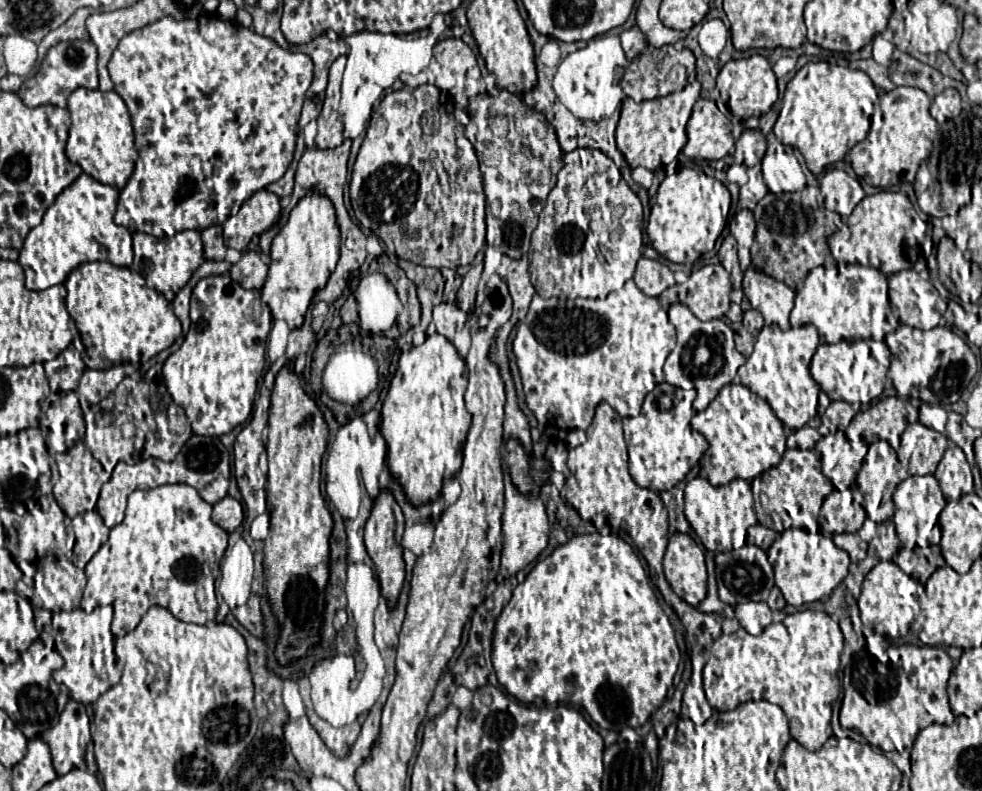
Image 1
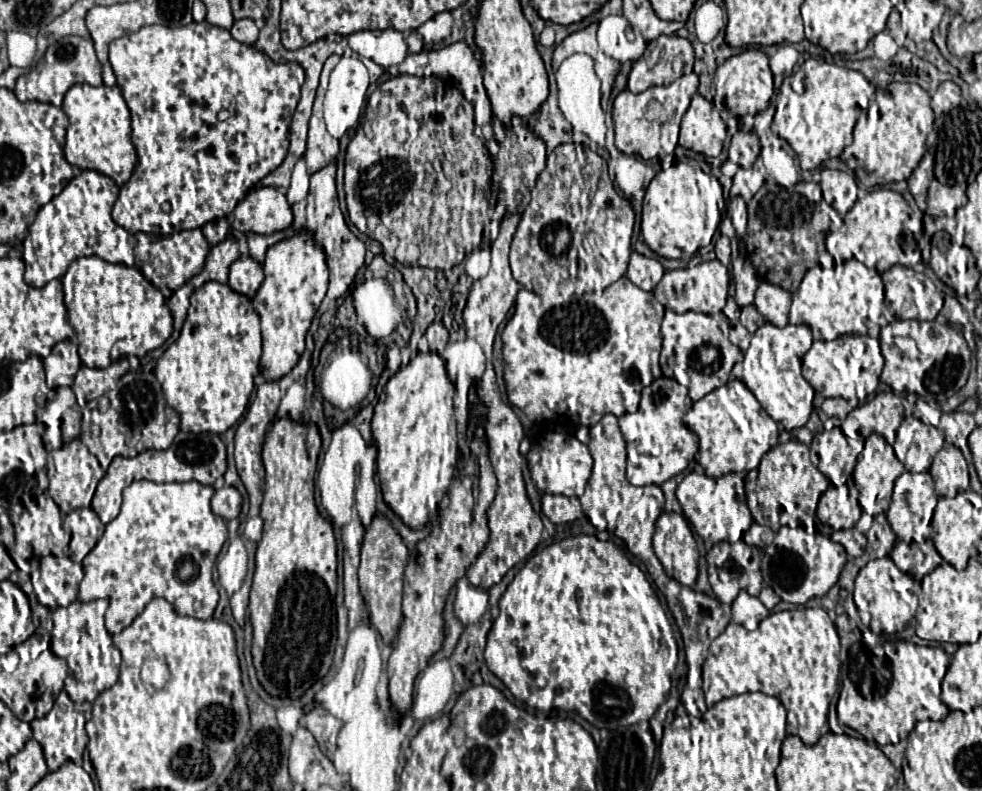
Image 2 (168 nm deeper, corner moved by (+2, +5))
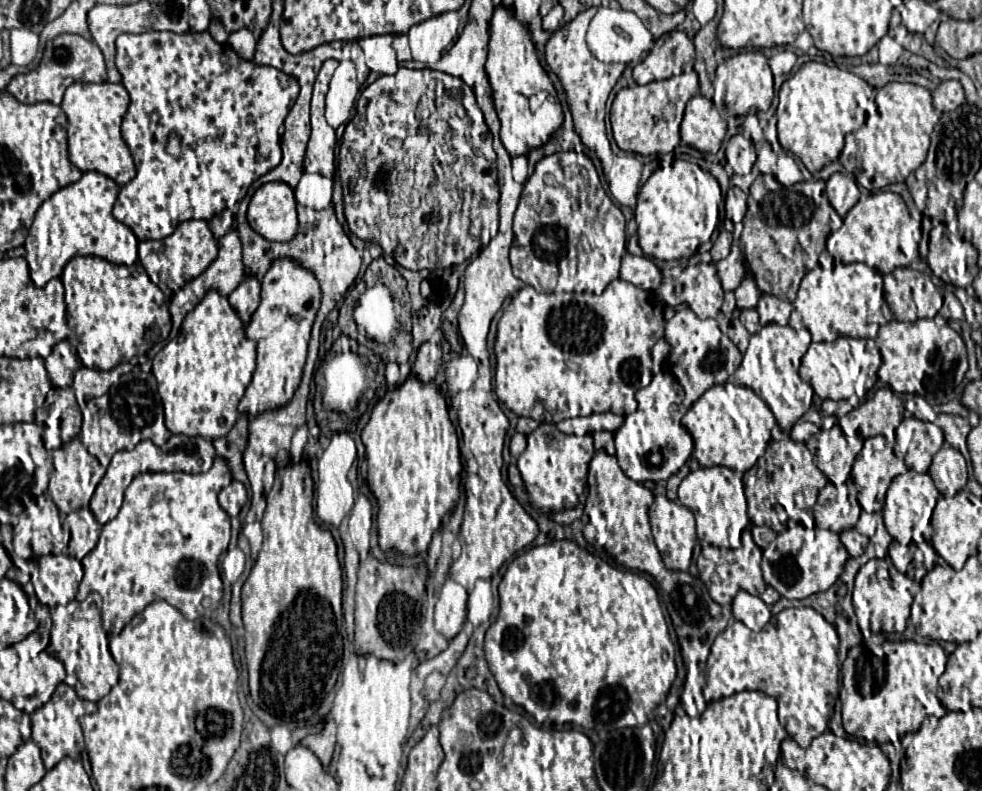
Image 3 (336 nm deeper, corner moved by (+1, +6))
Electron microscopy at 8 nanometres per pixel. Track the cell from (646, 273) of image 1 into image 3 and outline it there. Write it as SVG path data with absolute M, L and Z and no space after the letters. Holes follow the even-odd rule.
M627 253L621 259L619 279L633 283L635 287L641 287L645 291L657 291L661 285L661 271L657 269L657 265L651 259Z

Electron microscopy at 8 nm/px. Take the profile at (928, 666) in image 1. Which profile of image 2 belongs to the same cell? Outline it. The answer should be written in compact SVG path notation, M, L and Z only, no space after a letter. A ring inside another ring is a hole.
M904 640L886 642L884 651L886 658L878 658L868 646L860 642L850 648L848 660L841 667L842 690L838 699L838 722L854 728L866 740L874 740L880 746L894 744L898 750L902 750L902 744L906 742L916 722L942 720L950 712L940 698L940 684L948 668L948 654L940 646L916 646Z

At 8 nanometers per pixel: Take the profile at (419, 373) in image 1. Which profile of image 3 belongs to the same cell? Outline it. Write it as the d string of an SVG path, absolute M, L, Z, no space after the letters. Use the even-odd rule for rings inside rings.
M411 375L403 385L387 391L387 395L373 407L371 419L365 425L361 439L367 449L367 483L377 499L379 547L383 551L397 549L409 557L425 553L433 533L441 527L443 517L457 505L463 471L459 457L459 439L449 419L445 397L435 387L435 381L423 385L415 375Z

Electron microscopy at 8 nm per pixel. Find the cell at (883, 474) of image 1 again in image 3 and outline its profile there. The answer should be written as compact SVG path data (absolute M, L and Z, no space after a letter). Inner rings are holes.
M869 437L853 463L851 477L859 491L859 505L867 513L883 509L885 491L893 477L907 472L904 461L897 459L893 447L883 437Z

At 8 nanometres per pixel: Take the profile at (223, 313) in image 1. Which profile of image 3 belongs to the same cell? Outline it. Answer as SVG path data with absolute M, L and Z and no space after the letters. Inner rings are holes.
M209 291L183 319L181 331L153 359L153 375L163 401L165 425L173 435L219 439L237 421L237 405L255 371L255 341L245 337L243 323L227 297Z

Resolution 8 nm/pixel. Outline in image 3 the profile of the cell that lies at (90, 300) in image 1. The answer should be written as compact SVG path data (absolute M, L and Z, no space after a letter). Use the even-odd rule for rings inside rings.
M75 257L66 265L61 281L65 289L64 299L67 303L67 323L77 335L77 355L85 367L109 371L123 361L131 361L137 351L147 353L155 343L161 343L169 337L171 315L163 307L165 299L161 289L147 277L147 271L137 265L113 265L101 257Z

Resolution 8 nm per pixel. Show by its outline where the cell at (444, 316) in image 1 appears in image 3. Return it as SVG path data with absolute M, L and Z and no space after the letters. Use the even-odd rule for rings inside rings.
M423 343L417 351L417 359L413 365L415 377L423 383L429 383L437 375L439 365L441 365L441 347L433 343Z

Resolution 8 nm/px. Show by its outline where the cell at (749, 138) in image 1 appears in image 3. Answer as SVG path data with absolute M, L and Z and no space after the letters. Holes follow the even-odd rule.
M740 133L731 137L725 149L725 159L735 174L749 174L756 158L755 147L750 140Z

